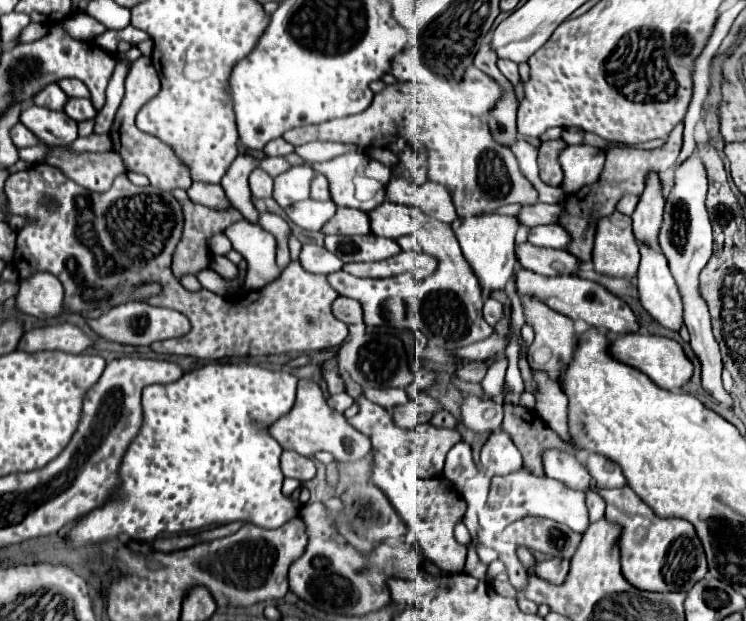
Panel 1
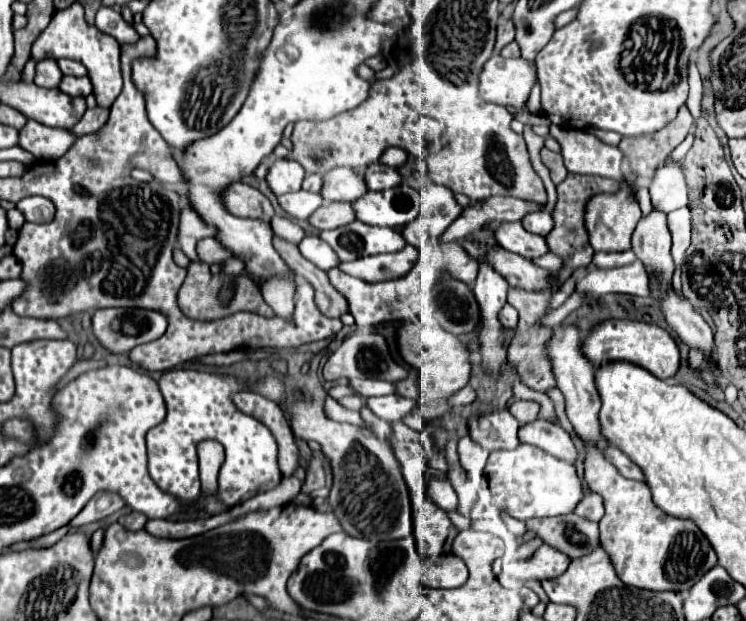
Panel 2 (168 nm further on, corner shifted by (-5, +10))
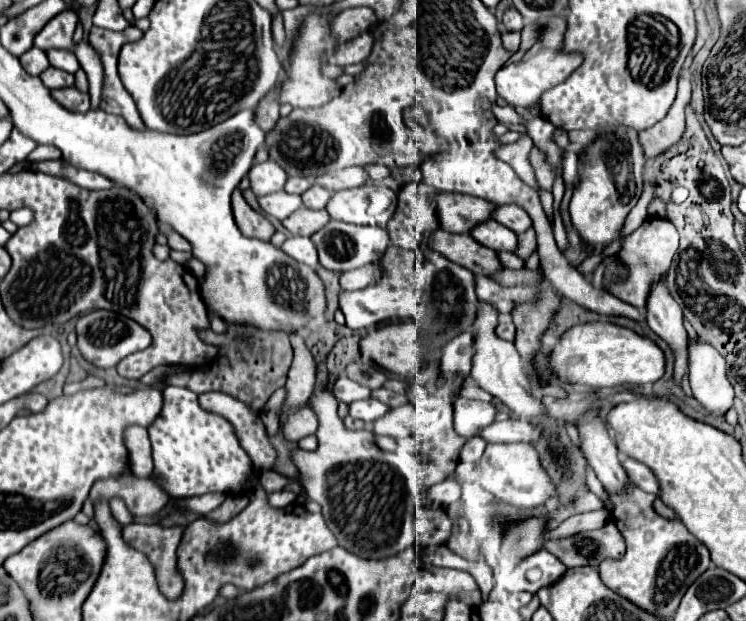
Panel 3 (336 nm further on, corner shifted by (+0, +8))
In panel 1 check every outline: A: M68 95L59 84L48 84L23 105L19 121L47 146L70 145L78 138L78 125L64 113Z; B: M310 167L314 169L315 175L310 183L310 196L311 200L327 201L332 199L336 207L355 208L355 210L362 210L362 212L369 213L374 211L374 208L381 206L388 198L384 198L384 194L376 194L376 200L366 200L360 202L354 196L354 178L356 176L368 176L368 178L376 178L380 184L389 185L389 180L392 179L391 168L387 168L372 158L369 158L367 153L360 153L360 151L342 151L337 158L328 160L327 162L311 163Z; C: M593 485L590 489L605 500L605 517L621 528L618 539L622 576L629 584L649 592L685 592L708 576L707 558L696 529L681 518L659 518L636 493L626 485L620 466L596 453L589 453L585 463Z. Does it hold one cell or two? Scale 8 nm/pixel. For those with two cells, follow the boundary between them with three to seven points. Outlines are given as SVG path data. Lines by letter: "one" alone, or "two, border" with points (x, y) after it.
A: two, border (30, 102), (46, 107), (62, 111)
B: two, border (315, 173), (321, 173), (327, 180), (330, 198)
C: two, border (593, 485), (603, 488), (619, 488), (626, 485)

